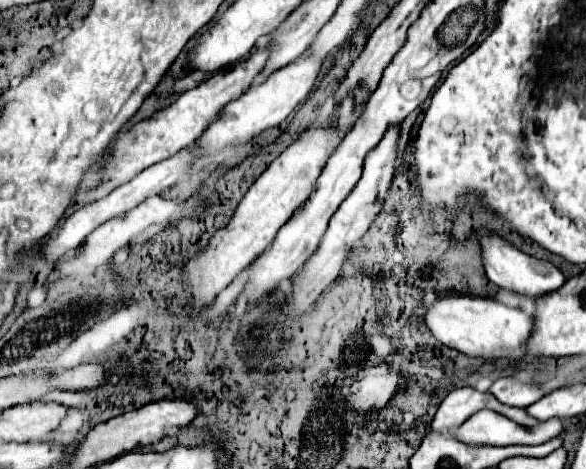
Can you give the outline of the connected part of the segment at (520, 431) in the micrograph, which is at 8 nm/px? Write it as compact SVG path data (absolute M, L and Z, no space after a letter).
M482 409L474 417L466 419L458 429L454 429L454 437L462 443L470 443L474 447L482 445L540 445L562 431L560 419L550 419L546 423L538 423L532 429L526 429L494 411Z

